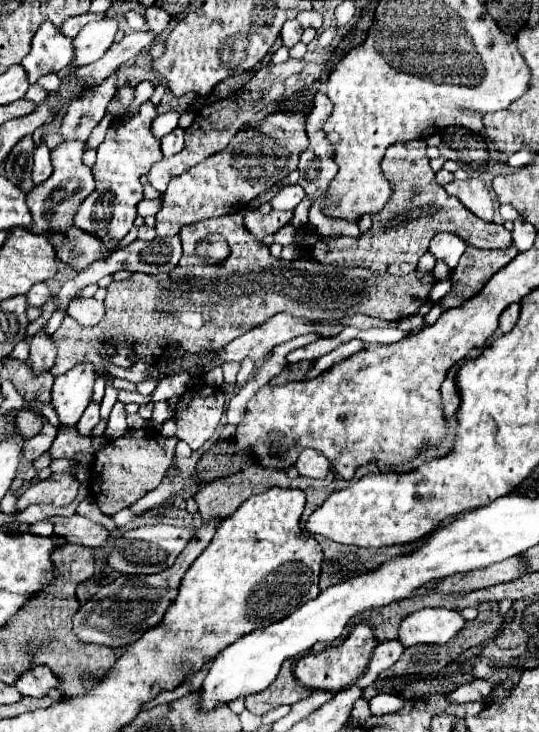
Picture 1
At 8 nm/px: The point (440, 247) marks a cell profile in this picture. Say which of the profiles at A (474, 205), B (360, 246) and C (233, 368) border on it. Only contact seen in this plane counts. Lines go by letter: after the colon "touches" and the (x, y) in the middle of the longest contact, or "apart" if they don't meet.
A: apart
B: touches (448, 232)
C: apart

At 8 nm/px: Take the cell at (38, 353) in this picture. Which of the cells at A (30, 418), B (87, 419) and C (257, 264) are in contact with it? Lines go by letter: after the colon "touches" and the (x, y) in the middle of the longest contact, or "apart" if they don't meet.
A: apart
B: apart
C: touches (55, 349)

